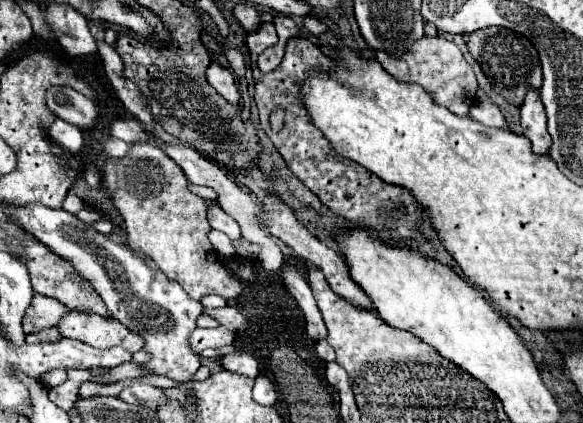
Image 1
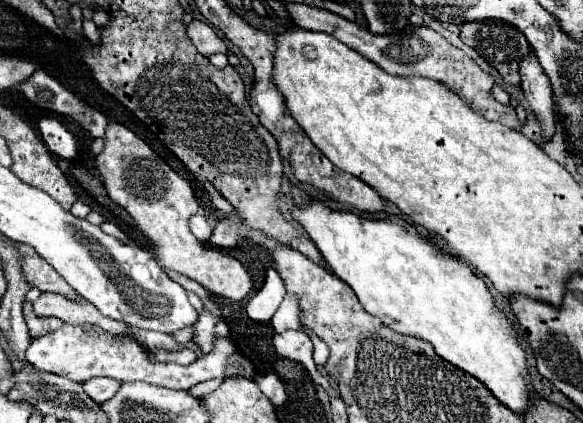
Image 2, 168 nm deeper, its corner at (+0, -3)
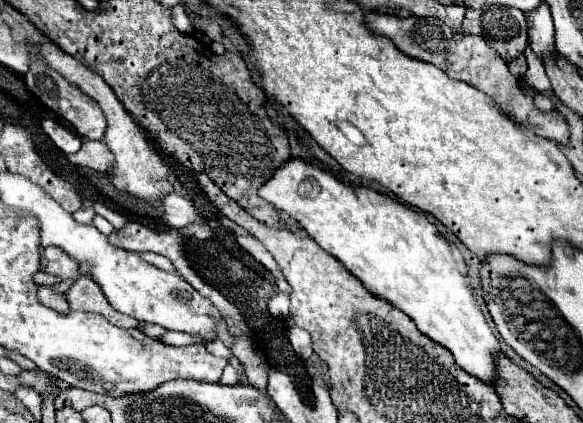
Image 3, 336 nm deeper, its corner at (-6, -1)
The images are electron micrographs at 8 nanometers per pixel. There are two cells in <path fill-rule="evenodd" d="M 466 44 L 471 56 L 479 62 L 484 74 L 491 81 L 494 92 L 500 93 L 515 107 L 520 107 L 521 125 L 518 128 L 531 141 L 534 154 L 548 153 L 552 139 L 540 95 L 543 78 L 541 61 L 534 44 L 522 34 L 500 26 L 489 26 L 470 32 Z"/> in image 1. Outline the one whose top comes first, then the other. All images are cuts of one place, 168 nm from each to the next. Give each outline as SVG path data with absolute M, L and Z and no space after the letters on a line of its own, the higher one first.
M489 26L469 33L467 48L489 78L494 92L500 93L515 107L520 107L530 89L540 90L543 72L534 44L518 32L500 26Z
M535 88L528 90L520 109L521 125L518 128L523 136L531 141L534 154L548 153L552 139L548 132L548 119L540 90Z

